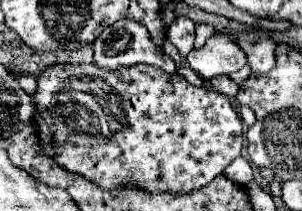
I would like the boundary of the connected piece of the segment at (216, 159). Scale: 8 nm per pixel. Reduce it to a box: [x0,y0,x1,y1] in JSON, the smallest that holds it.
[33,64,243,194]

